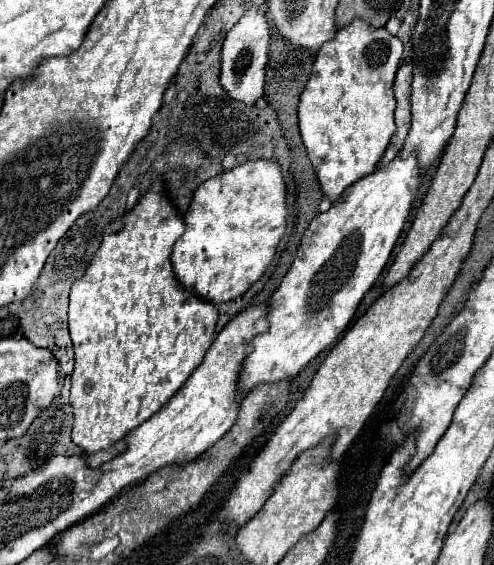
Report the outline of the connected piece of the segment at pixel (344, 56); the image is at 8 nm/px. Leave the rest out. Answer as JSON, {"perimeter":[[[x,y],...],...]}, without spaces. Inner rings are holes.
{"perimeter":[[[361,18],[339,28],[335,38],[317,52],[313,72],[299,102],[299,130],[321,190],[331,202],[347,186],[375,170],[387,140],[395,132],[391,84],[395,82],[401,54],[403,44],[397,36],[385,28],[373,28]]]}

